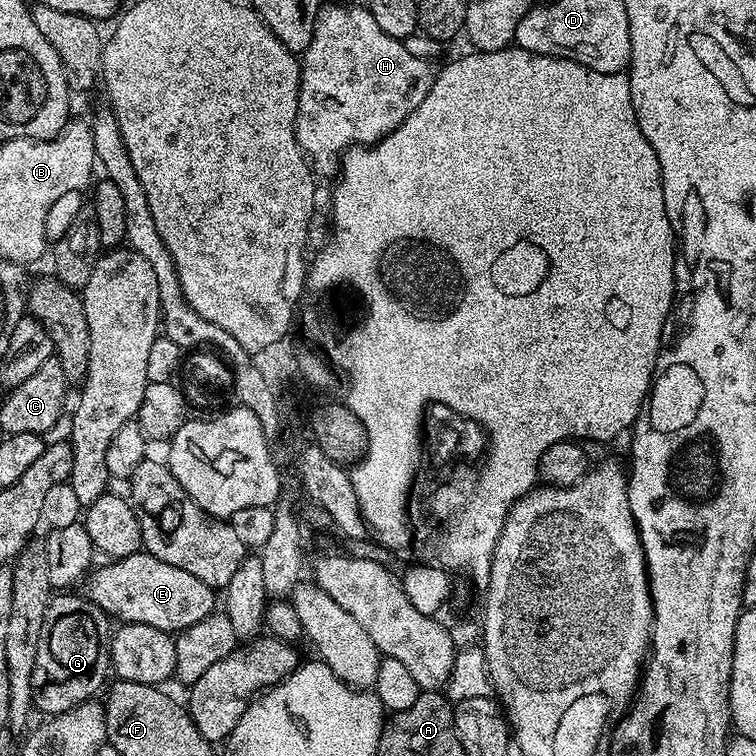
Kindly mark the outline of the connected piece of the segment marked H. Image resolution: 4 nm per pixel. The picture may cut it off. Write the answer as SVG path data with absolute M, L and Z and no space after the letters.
M325 3L316 19L310 46L302 53L302 59L300 60L300 93L298 94L298 114L296 115L298 146L304 151L305 156L315 158L315 156L336 155L336 157L339 157L349 148L376 144L382 138L389 136L410 114L414 114L414 110L418 110L422 98L426 98L426 94L430 94L430 86L434 81L436 81L436 72L434 71L433 61L414 58L414 54L410 54L410 50L406 50L402 40L390 38L390 34L386 34L386 30L382 30L378 26L378 22L374 22L374 14L370 14L367 7L360 5L359 8L356 4Z

